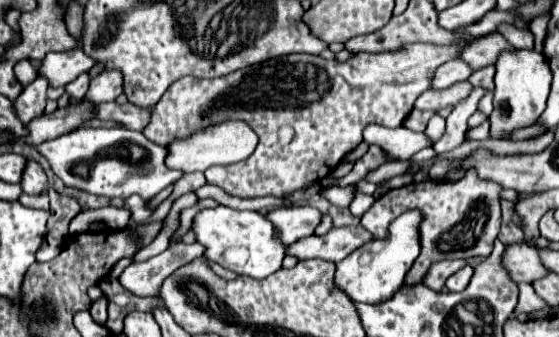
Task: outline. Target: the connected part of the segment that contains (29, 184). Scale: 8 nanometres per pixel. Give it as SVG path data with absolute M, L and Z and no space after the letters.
M26 159L26 167L22 171L22 181L20 181L24 193L44 193L48 189L46 175L42 167L34 159Z

